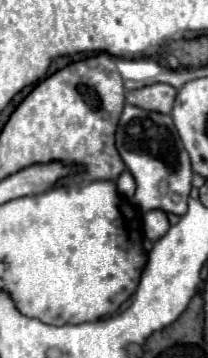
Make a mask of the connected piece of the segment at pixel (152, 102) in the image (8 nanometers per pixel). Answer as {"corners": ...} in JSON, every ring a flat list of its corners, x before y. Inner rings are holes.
{"corners":[[152,84,140,90,132,90,128,94,128,104,134,104,144,110,154,110,162,114,170,114,176,100,176,88,170,84]]}

